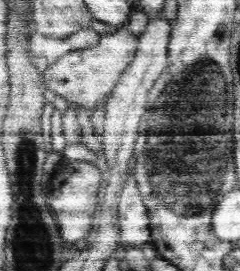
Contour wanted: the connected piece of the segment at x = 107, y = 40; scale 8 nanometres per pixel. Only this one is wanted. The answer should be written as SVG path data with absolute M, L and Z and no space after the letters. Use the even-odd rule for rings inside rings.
M123 26L116 32L101 35L99 43L91 49L70 51L49 66L43 74L42 81L46 88L53 90L57 96L69 102L83 105L92 110L98 98L111 94L112 86L118 82L122 72L133 62L139 49L140 34Z

